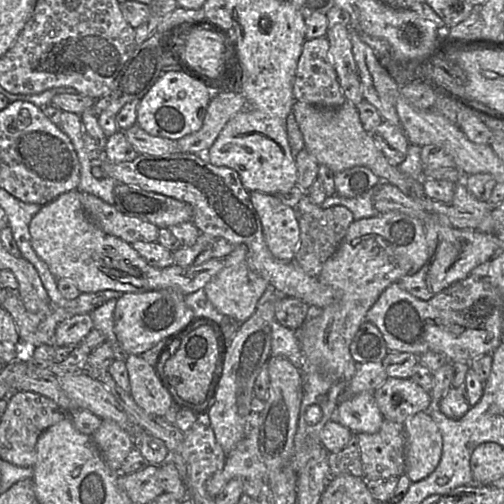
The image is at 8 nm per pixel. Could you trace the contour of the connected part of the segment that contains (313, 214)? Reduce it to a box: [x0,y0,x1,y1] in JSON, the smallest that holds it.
[292,196,352,277]

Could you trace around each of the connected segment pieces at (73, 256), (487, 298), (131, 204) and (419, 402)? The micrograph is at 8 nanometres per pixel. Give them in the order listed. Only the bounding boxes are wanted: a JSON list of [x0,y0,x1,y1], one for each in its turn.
[[29,190,225,295],[365,275,503,364],[114,183,193,229],[374,378,432,424]]

